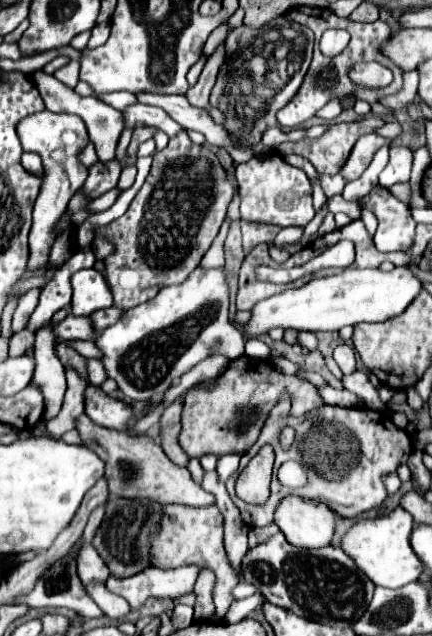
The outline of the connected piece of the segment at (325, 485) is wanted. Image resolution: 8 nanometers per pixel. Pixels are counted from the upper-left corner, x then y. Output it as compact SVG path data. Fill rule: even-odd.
M283 395L279 399L279 403L273 407L271 415L267 417L267 423L265 423L255 447L251 447L251 451L247 451L247 455L241 457L241 467L227 481L227 491L233 499L233 503L237 505L243 523L247 523L247 527L267 527L267 525L271 525L277 505L287 495L301 495L301 497L309 497L309 499L319 499L319 501L327 503L327 507L331 507L339 517L351 517L353 519L353 517L359 517L365 511L377 509L385 501L387 489L385 489L383 477L397 473L397 467L407 463L411 451L413 451L411 437L403 429L397 429L393 425L393 421L389 419L389 415L385 415L381 411L367 409L367 407L331 407L331 405L327 405L327 407L321 407L319 411L313 411L311 415L297 419L297 417L289 415L289 397ZM287 425L295 427L297 441L295 441L295 445L289 453L283 453L279 449L277 437L279 437L279 431ZM263 445L271 445L275 449L271 497L265 505L259 505L259 507L257 505L245 505L235 495L235 481L237 481L239 473L245 469L245 465L251 461L251 457L257 455L257 451ZM287 459L299 459L309 469L309 485L303 487L301 491L285 489L277 481L277 469Z

